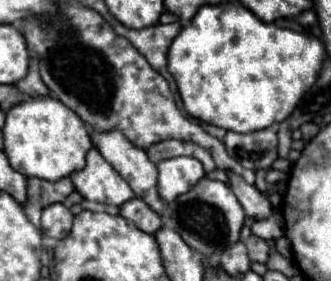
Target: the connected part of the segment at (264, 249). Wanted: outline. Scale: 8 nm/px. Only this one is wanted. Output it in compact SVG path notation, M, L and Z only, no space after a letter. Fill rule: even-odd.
M251 235L247 241L247 251L249 251L249 259L251 261L257 261L257 263L267 263L269 259L269 245L265 239L257 237L257 235Z

